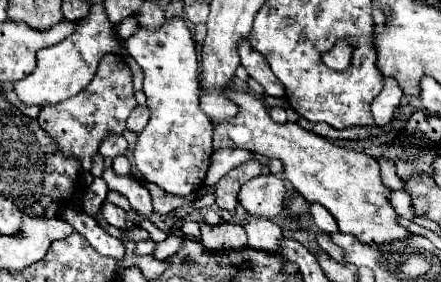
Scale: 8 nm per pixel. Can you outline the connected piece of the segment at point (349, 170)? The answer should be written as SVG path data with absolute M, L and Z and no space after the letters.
M225 90L231 102L237 102L239 112L233 122L213 122L213 148L243 148L255 154L277 158L283 162L285 178L305 200L315 200L325 206L339 224L341 232L349 232L367 244L385 244L391 240L403 240L411 232L395 222L395 210L391 208L387 194L379 178L379 164L361 152L347 150L331 144L329 140L303 130L299 124L277 124L271 120L265 104L255 96L239 90Z

